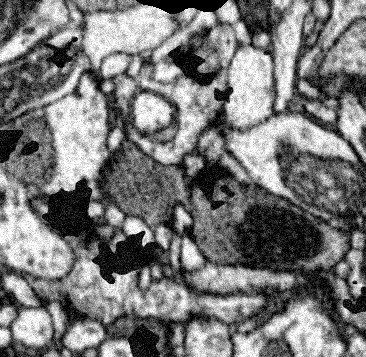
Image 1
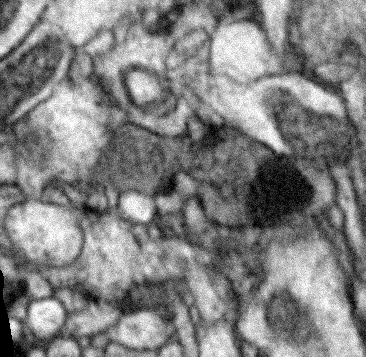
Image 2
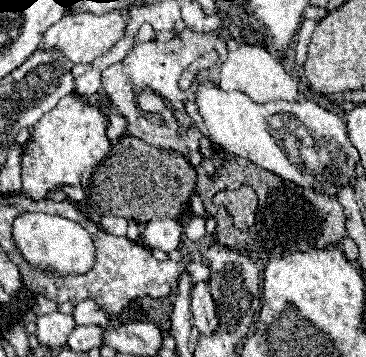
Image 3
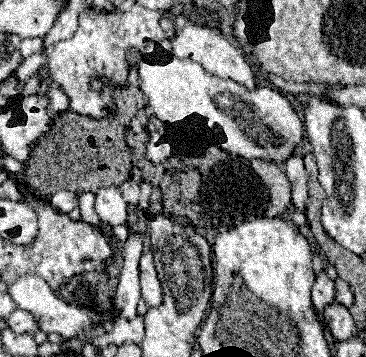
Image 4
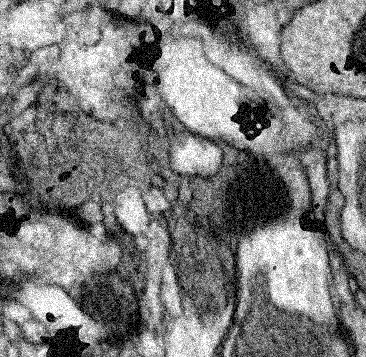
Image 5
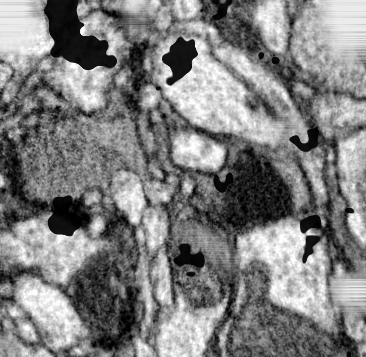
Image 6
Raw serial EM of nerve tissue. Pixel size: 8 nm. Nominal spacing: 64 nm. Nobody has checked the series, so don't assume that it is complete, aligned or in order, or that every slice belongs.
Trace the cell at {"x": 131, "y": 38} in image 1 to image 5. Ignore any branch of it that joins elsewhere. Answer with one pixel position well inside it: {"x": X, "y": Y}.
{"x": 31, "y": 25}

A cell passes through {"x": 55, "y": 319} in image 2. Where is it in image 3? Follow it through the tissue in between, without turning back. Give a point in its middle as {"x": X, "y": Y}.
{"x": 53, "y": 330}

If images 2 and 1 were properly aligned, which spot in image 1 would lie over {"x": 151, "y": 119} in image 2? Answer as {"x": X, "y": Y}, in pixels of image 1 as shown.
{"x": 148, "y": 142}

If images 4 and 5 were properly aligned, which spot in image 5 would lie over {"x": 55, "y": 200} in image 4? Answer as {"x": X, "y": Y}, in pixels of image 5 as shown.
{"x": 78, "y": 212}

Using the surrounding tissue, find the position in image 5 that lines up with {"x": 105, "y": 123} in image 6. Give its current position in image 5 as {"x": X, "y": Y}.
{"x": 107, "y": 124}

